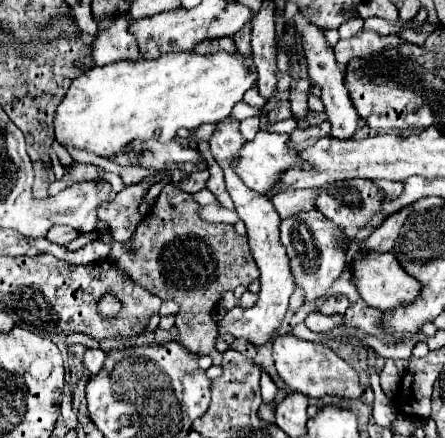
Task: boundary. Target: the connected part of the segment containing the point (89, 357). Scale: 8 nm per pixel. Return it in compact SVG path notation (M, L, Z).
M90 348L90 350L84 354L84 366L86 366L86 370L88 370L90 376L92 376L92 374L98 374L98 372L102 370L104 358L106 358L106 352L104 352L104 350L92 350L92 348Z

